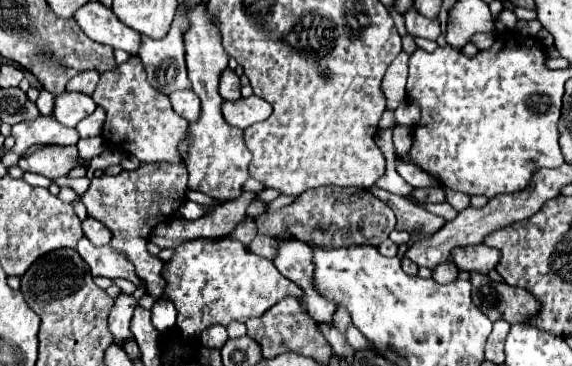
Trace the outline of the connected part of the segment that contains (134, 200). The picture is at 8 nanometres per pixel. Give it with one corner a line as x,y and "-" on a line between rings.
165,161
151,163
151,165
139,165
135,171
121,171
115,177
103,175
93,177
91,187
83,193
83,205
87,207
87,213
107,225
113,233
111,247
123,251
129,261
135,265
137,275
147,281
147,293
157,299
163,293
163,277
161,267
163,263
147,253
147,241
151,235
151,229
155,225
169,221
181,203
185,201
187,193
187,169
183,163
169,165

